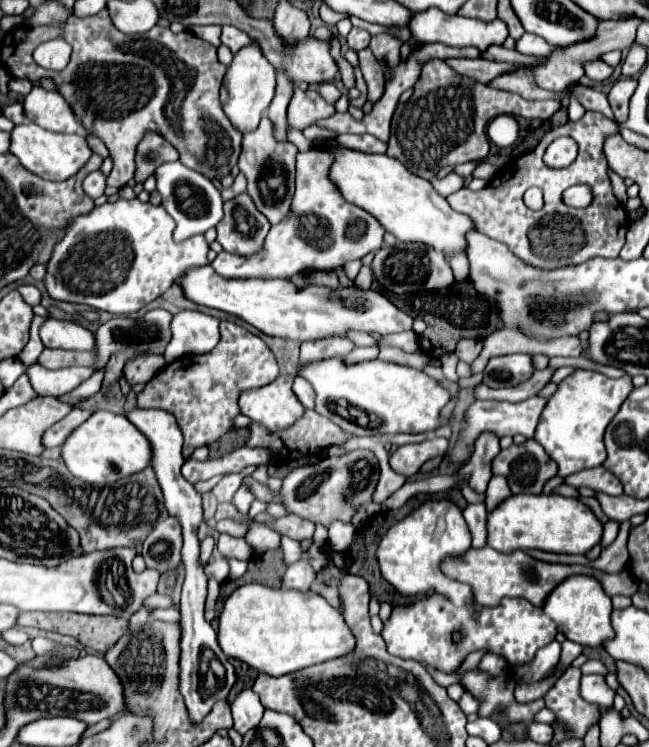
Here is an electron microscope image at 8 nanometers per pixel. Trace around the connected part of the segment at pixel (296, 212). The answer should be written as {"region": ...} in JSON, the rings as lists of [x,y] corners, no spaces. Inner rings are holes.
{"region":[[[311,148],[297,154],[297,190],[291,204],[291,216],[273,226],[259,254],[235,256],[221,252],[211,262],[223,278],[289,278],[305,270],[335,270],[349,260],[359,260],[383,244],[383,226],[365,210],[343,200],[337,186],[327,178],[333,162],[331,152]]]}

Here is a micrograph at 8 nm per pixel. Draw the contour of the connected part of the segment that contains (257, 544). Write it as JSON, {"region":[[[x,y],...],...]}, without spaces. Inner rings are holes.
{"region":[[[253,522],[251,530],[247,532],[245,540],[253,546],[253,550],[261,556],[265,552],[273,552],[273,550],[279,550],[281,548],[281,536],[269,528],[265,528],[263,524],[259,522]]]}

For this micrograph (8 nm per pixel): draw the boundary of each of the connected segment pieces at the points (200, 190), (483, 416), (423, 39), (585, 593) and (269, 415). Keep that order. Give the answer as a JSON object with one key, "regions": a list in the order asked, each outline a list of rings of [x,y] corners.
{"regions":[[[[179,160],[159,166],[155,176],[157,176],[157,190],[163,196],[161,206],[175,220],[173,236],[177,242],[183,242],[197,234],[205,234],[209,228],[215,228],[219,224],[219,220],[223,218],[223,200],[221,200],[221,192],[211,184],[209,178],[183,166]]],[[[539,396],[527,398],[527,400],[523,400],[523,402],[515,402],[515,404],[511,404],[511,402],[481,402],[481,400],[475,400],[475,402],[465,410],[459,438],[455,440],[455,446],[449,450],[449,460],[451,460],[453,464],[465,464],[465,460],[471,456],[473,442],[475,442],[475,440],[479,438],[479,434],[483,434],[483,432],[491,432],[491,434],[495,434],[495,436],[499,436],[499,438],[503,438],[503,436],[515,436],[515,434],[523,434],[525,438],[533,438],[545,402],[547,402],[547,400],[545,400],[545,398],[539,398]]],[[[429,8],[427,12],[413,12],[411,16],[411,24],[407,26],[411,32],[409,42],[405,42],[400,48],[400,60],[406,60],[411,48],[415,44],[427,44],[427,42],[443,42],[447,46],[475,46],[481,52],[487,50],[493,44],[503,44],[503,40],[507,38],[507,26],[503,20],[493,20],[493,22],[483,22],[483,20],[473,20],[473,18],[463,18],[463,16],[447,16],[445,12],[437,10],[437,8]]],[[[569,576],[567,582],[559,584],[555,592],[547,598],[547,604],[543,604],[543,612],[559,626],[559,630],[573,642],[579,642],[583,646],[603,646],[605,640],[613,638],[611,628],[611,598],[603,592],[603,586],[595,576]]],[[[277,376],[271,384],[261,386],[261,388],[253,388],[253,390],[243,390],[239,394],[239,408],[241,414],[249,416],[251,420],[261,422],[265,428],[269,430],[283,430],[287,426],[291,426],[297,418],[303,416],[303,406],[297,400],[297,396],[291,390],[293,384],[293,376]]]]}

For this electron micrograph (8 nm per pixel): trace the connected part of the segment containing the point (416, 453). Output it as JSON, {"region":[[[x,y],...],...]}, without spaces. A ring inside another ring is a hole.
{"region":[[[431,438],[421,444],[405,444],[405,446],[399,446],[389,456],[389,466],[401,476],[415,476],[423,466],[423,462],[443,456],[447,448],[449,448],[447,438]]]}

